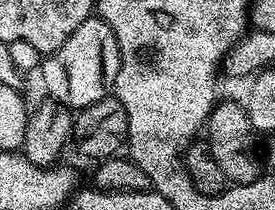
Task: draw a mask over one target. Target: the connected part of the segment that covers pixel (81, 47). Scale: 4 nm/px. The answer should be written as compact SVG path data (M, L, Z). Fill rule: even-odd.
M91 17L83 21L80 29L76 29L76 33L72 33L60 49L43 58L40 76L50 94L47 96L53 102L63 103L71 109L81 109L107 98L113 92L121 64L120 49L112 29L104 20Z

